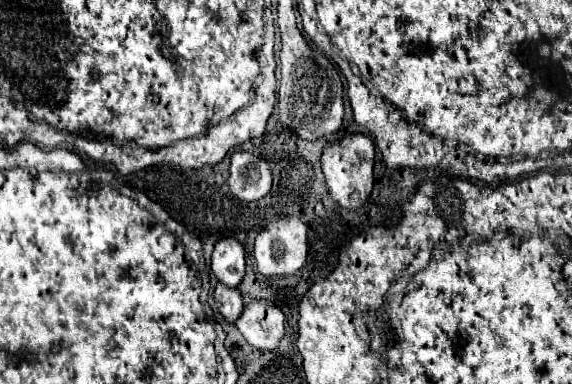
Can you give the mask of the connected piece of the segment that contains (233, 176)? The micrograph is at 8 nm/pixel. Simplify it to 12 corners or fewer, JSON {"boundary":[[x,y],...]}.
{"boundary":[[234,152],[228,184],[244,202],[270,192],[272,170],[250,152]]}

